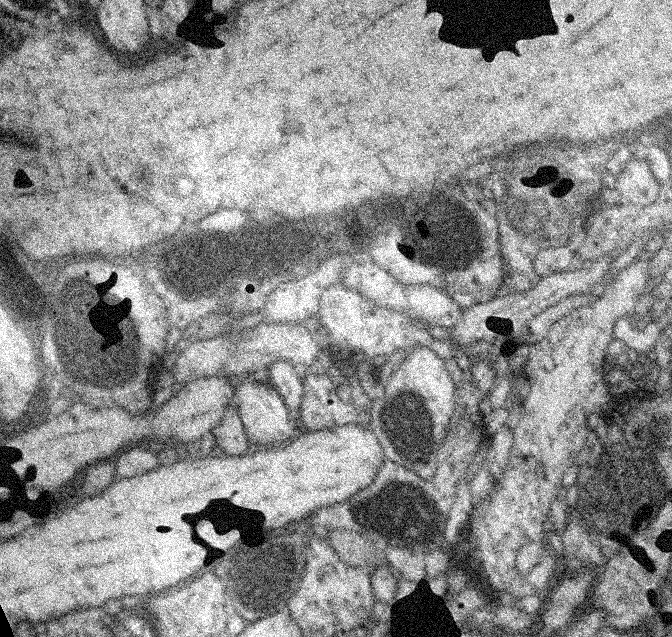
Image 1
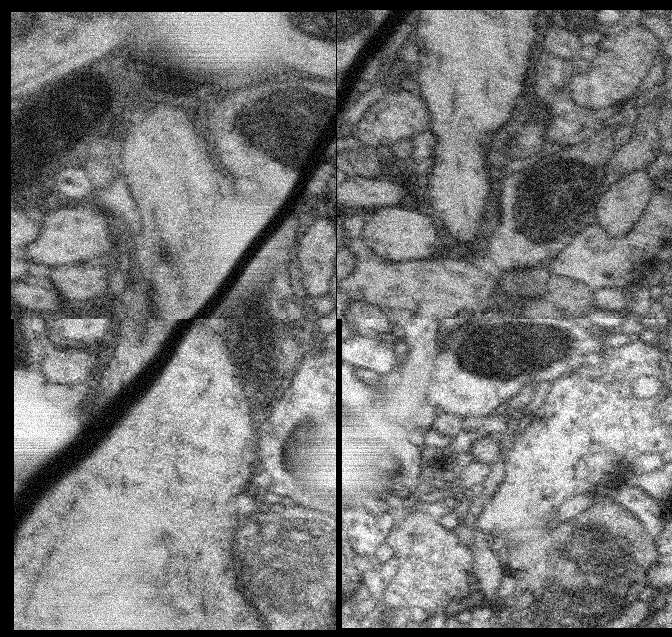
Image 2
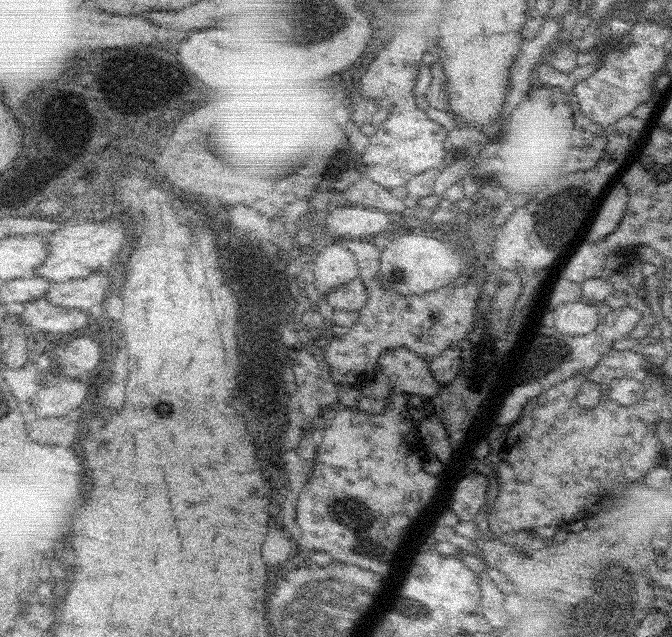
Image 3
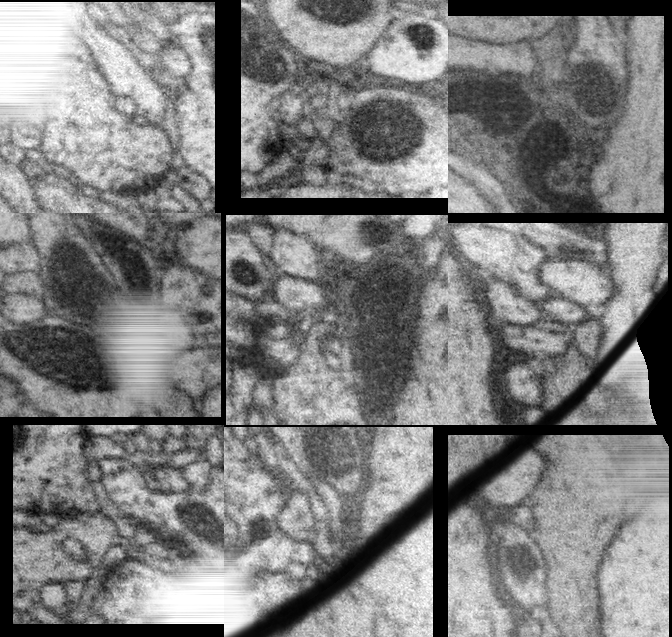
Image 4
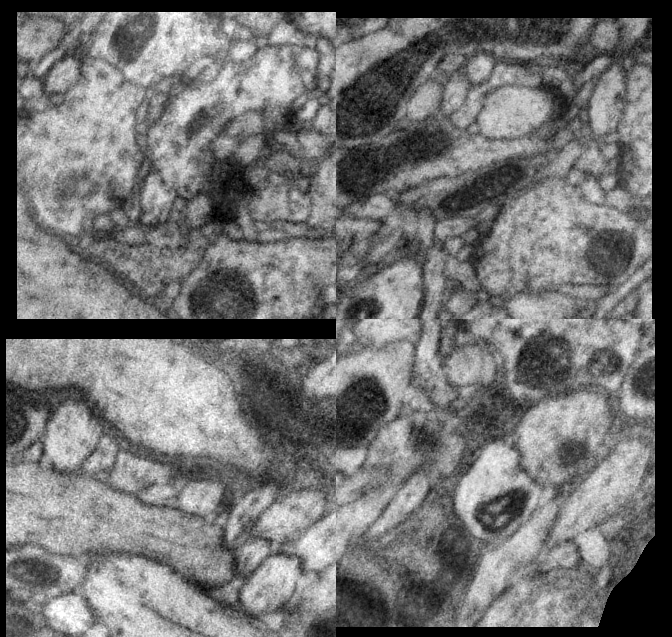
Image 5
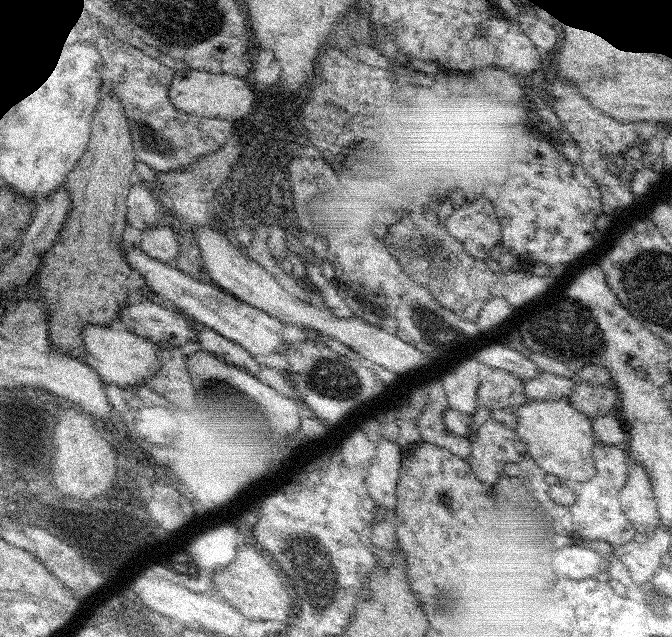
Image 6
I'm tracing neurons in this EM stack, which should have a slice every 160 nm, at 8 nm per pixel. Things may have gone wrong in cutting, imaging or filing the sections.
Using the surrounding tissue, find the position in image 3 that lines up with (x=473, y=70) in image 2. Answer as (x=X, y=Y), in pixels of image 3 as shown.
(x=478, y=88)

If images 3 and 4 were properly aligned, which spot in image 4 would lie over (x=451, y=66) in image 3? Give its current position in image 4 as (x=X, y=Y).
(x=169, y=54)

